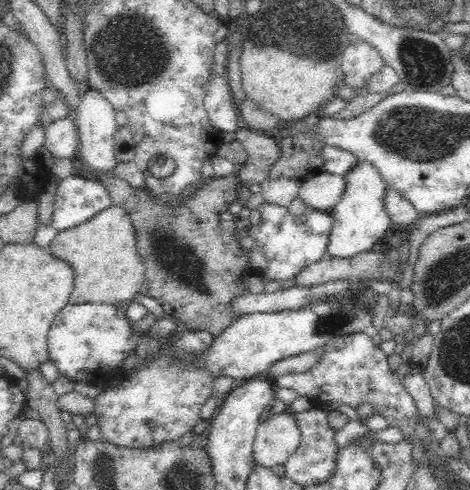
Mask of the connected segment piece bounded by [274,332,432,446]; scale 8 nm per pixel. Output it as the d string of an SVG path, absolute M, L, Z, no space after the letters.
M357 332L346 336L338 336L337 339L330 339L328 344L323 346L324 352L318 358L314 366L310 366L304 372L294 372L279 377L275 377L276 386L290 388L296 391L300 397L308 397L308 401L314 406L329 404L330 402L343 404L351 408L358 408L361 404L368 403L372 407L372 412L377 412L383 416L390 427L396 427L402 430L404 437L413 440L423 440L424 446L430 442L432 433L424 426L417 426L418 408L412 399L412 396L404 389L402 382L396 375L395 371L388 365L388 355L372 341L372 332Z

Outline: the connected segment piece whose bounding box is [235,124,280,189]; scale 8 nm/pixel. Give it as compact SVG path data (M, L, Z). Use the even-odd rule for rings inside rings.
M242 124L235 130L235 138L235 141L240 142L248 152L248 160L238 171L238 177L244 189L244 182L252 182L252 172L264 172L264 178L266 178L266 170L269 170L280 158L280 147L278 147L278 137L273 133L251 131Z

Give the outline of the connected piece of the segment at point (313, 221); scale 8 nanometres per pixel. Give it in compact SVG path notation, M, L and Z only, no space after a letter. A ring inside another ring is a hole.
M263 202L254 211L254 214L254 225L247 233L255 242L254 248L262 252L268 262L266 268L254 271L258 272L263 284L266 284L267 281L276 281L276 283L288 281L305 266L320 260L327 254L333 226L333 219L328 212L308 209L302 216L295 217L288 213L287 208Z

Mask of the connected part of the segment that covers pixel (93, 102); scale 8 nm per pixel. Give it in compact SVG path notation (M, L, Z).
M96 89L82 91L79 104L72 116L79 136L79 165L87 165L98 173L110 173L115 170L117 166L114 149L115 132L119 127L115 114L112 105Z

